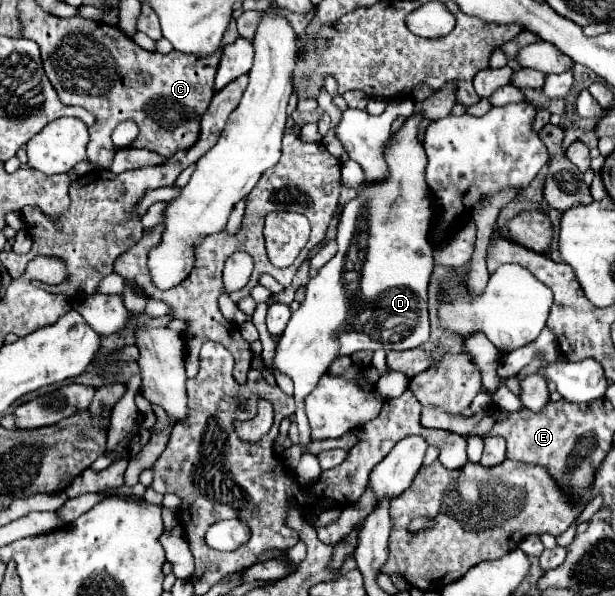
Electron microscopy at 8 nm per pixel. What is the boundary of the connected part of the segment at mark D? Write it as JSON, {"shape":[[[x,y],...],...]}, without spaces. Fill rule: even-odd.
{"shape":[[[412,113],[412,115],[404,121],[404,125],[402,125],[396,133],[390,135],[390,139],[388,139],[388,143],[386,143],[386,147],[384,147],[384,159],[386,159],[386,165],[388,165],[388,177],[382,179],[382,181],[366,183],[366,185],[362,187],[362,191],[360,191],[350,203],[344,205],[344,211],[342,211],[340,223],[338,223],[338,231],[336,231],[338,251],[336,251],[336,255],[318,271],[318,275],[316,275],[314,279],[308,281],[308,285],[306,285],[306,299],[304,299],[304,303],[292,313],[290,323],[286,325],[286,329],[284,329],[284,333],[282,333],[282,339],[280,339],[278,347],[276,347],[274,367],[280,369],[282,373],[286,373],[286,375],[294,381],[294,399],[296,399],[296,412],[294,417],[298,425],[300,438],[300,443],[298,443],[298,445],[300,445],[300,449],[302,449],[302,455],[308,455],[308,453],[306,453],[306,447],[308,447],[308,443],[310,443],[310,425],[304,410],[304,399],[306,399],[306,395],[316,387],[318,379],[328,371],[328,365],[330,365],[336,357],[340,357],[340,355],[352,355],[354,351],[362,351],[362,349],[368,349],[368,351],[376,351],[376,349],[384,349],[384,351],[408,351],[408,349],[420,347],[420,345],[426,343],[428,337],[430,337],[430,321],[428,321],[428,283],[430,283],[432,269],[434,269],[434,259],[432,259],[432,249],[434,249],[434,247],[432,247],[430,241],[428,241],[428,231],[430,231],[428,219],[432,219],[432,191],[430,191],[430,187],[428,187],[428,183],[426,183],[426,163],[428,163],[428,159],[426,159],[426,153],[424,153],[424,147],[422,147],[420,139],[418,139],[418,131],[420,131],[420,123],[422,123],[422,121],[424,121],[424,113]],[[362,213],[366,213],[366,217],[368,217],[368,231],[366,231],[366,235],[362,237],[362,243],[360,243],[360,245],[362,245],[362,251],[358,251],[356,247],[352,247],[352,239],[354,239],[354,235],[356,235],[356,231],[358,231],[358,217],[360,217]]]}

